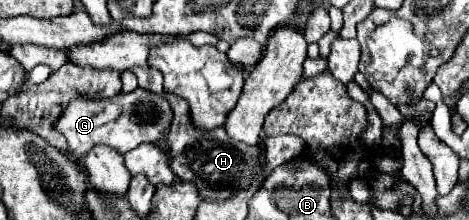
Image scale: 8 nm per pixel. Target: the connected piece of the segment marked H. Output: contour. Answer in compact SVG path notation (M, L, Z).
M133 68L133 72L141 88L167 96L169 106L173 108L171 128L165 134L165 146L171 156L171 170L177 178L197 184L197 192L203 200L211 200L211 202L227 200L229 196L235 196L237 192L249 188L253 180L263 176L261 160L259 160L259 154L261 154L259 146L249 146L249 144L229 140L229 134L223 128L217 128L211 132L195 130L189 122L187 102L173 94L165 94L165 90L161 90L161 72L157 72L155 68Z

